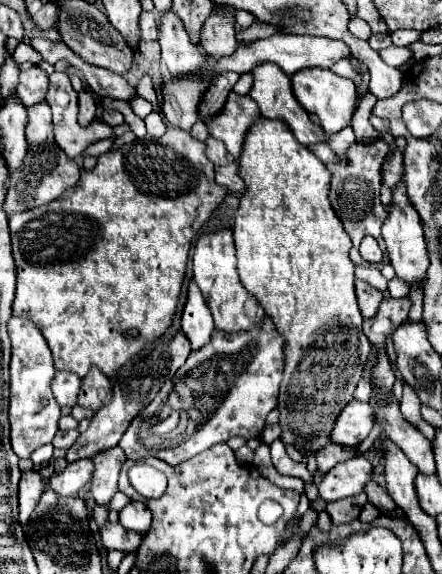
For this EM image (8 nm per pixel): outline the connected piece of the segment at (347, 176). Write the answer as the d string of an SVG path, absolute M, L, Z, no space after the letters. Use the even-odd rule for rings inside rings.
M375 139L371 143L353 143L349 149L347 149L347 159L345 161L335 161L335 163L329 163L327 169L331 171L331 189L329 189L329 201L331 201L331 207L333 211L337 213L337 217L341 219L345 231L349 233L351 241L353 241L353 247L351 247L351 261L353 265L371 265L375 269L381 269L383 265L389 265L389 257L385 253L385 243L383 243L383 237L381 237L381 225L385 221L385 207L381 205L381 199L379 199L379 189L381 189L381 167L383 167L383 161L389 153L389 145L383 141L383 139ZM365 235L373 235L381 249L383 249L383 261L381 263L367 263L361 255L359 255L359 243Z

